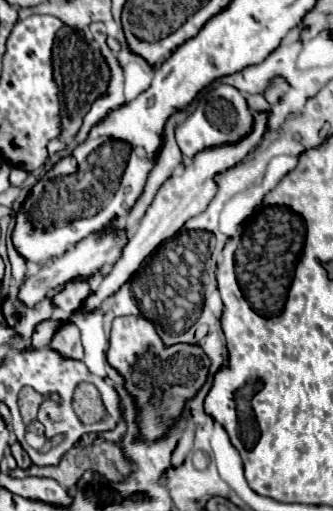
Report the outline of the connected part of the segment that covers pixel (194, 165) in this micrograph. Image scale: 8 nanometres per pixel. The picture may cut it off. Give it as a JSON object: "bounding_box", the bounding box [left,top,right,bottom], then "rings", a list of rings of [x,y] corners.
{"bounding_box":[77,135,259,313],"rings":[[[251,135],[247,139],[243,139],[243,143],[235,143],[235,147],[213,147],[211,151],[201,151],[199,155],[195,155],[195,159],[191,161],[191,165],[185,165],[183,169],[175,171],[171,179],[167,179],[167,183],[159,189],[159,193],[155,195],[151,207],[147,209],[145,217],[139,223],[139,229],[135,231],[135,235],[131,235],[121,251],[121,259],[111,267],[111,271],[103,277],[101,285],[97,291],[93,291],[85,301],[83,307],[77,313],[89,313],[95,311],[99,307],[101,301],[105,301],[107,297],[111,297],[113,293],[119,291],[121,285],[125,285],[125,281],[129,281],[133,277],[133,273],[141,267],[141,263],[167,239],[171,239],[183,225],[187,219],[199,215],[201,211],[207,209],[209,201],[213,199],[217,185],[213,181],[213,175],[219,171],[225,171],[229,167],[233,167],[235,163],[239,163],[249,151],[251,147],[257,143],[259,139],[251,139]]]}

